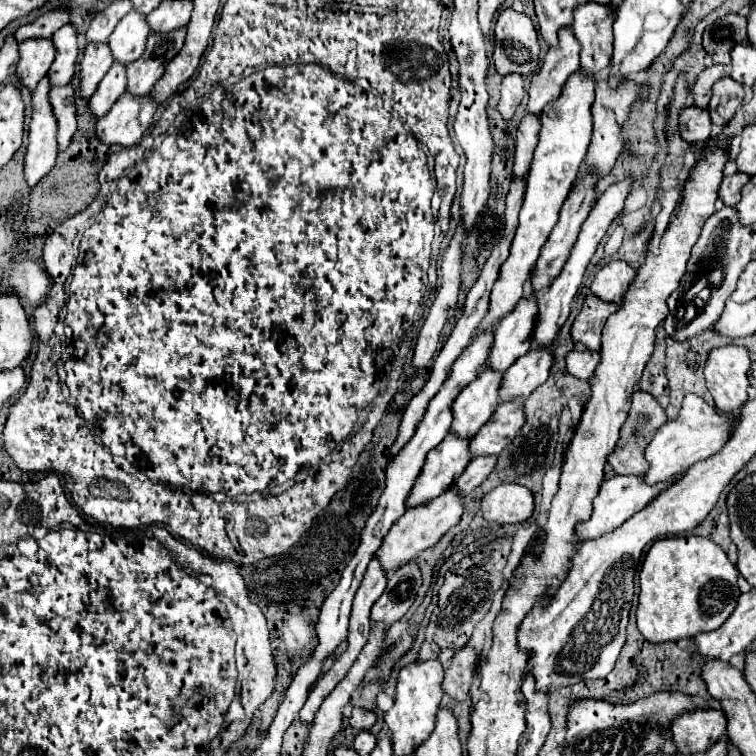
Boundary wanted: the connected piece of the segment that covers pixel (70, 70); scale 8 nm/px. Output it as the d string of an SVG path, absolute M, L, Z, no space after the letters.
M65 24L57 34L53 34L53 46L55 46L55 60L47 72L49 86L65 86L71 82L75 74L75 62L77 62L77 36L75 28L71 24Z

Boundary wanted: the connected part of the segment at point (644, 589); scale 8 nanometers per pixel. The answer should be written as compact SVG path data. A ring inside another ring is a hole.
M701 536L657 540L639 574L639 632L649 642L677 642L719 628L737 606L741 594L737 580L737 566L713 540Z

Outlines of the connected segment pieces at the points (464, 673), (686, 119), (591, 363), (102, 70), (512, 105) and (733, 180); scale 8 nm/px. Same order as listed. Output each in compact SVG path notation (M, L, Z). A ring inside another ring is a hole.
M463 646L455 652L451 666L445 670L443 690L455 700L465 700L469 696L469 688L477 674L477 650L471 646Z
M697 106L681 110L679 128L681 128L681 138L695 146L705 144L711 138L711 130L713 130L709 112Z
M573 350L571 354L567 354L567 370L569 370L569 374L573 374L575 378L581 378L581 380L589 380L595 374L599 362L601 362L599 352Z
M87 46L83 52L83 60L79 64L81 68L81 82L79 82L79 90L81 90L81 98L89 100L97 88L97 84L103 80L103 76L107 74L107 70L111 68L113 60L109 54L109 46Z
M509 74L509 78L503 78L503 84L501 84L501 100L499 100L499 114L505 118L505 120L511 120L513 114L515 114L515 108L521 104L525 96L525 82L523 82L523 76L519 74Z
M737 172L729 178L725 178L721 182L721 188L719 188L719 196L723 198L725 206L737 206L737 202L741 200L741 188L751 180L751 176L743 174L743 172Z

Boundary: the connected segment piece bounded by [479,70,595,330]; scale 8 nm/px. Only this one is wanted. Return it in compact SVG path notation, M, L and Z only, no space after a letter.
M581 70L573 74L569 84L565 84L565 90L561 94L559 102L551 102L545 108L545 114L541 114L541 130L539 130L539 144L533 154L529 178L527 178L527 190L525 200L519 212L519 226L511 244L511 254L503 264L501 278L495 282L491 292L491 306L489 314L483 318L479 330L485 330L489 322L495 322L503 316L507 316L515 304L523 298L523 286L529 278L541 246L547 242L553 226L557 224L559 210L563 200L567 198L579 166L587 154L589 140L591 140L591 104L595 100L595 78L583 76Z

